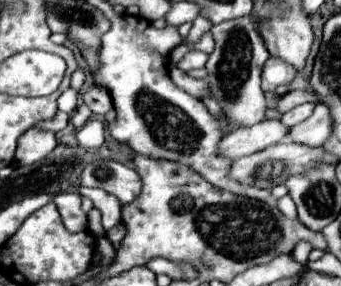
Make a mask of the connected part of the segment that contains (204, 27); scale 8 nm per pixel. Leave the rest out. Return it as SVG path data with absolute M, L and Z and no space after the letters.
M198 17L198 19L194 21L194 25L192 25L188 37L184 39L184 45L194 45L194 43L196 43L196 41L206 33L206 31L210 31L210 27L212 27L212 23L210 23L208 19Z

